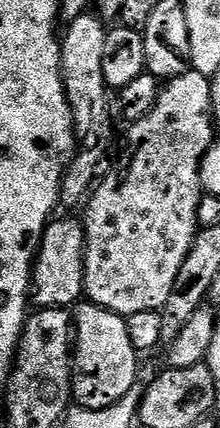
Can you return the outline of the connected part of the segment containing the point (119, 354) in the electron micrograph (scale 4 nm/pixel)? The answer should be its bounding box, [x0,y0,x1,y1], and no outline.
[72,303,139,409]

